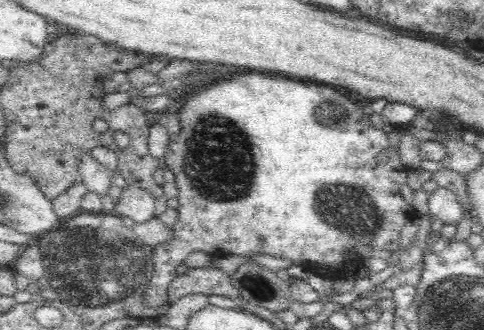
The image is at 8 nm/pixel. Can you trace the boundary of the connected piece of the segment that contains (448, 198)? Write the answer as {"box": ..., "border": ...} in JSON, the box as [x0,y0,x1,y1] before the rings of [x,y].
{"box":[427,186,464,226],"border":[[[439,186],[427,193],[428,214],[433,219],[441,219],[445,224],[456,226],[463,218],[464,210],[455,194],[446,187]]]}

